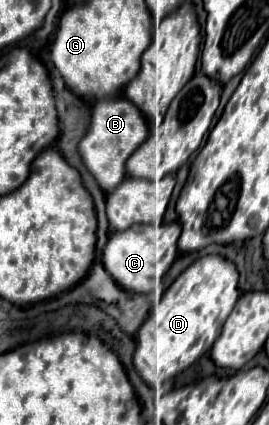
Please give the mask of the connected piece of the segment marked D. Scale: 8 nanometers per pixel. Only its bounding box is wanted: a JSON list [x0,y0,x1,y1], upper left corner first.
[134,256,240,386]

